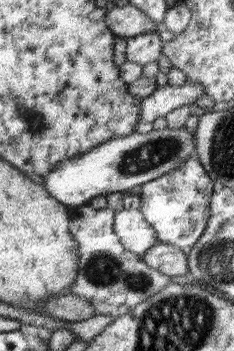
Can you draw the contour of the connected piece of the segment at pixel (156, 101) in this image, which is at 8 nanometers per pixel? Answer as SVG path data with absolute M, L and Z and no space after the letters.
M188 80L183 86L173 86L169 83L163 87L157 86L149 96L142 98L140 104L140 122L153 122L164 117L180 106L193 106L199 95L204 94L204 86L196 80Z

